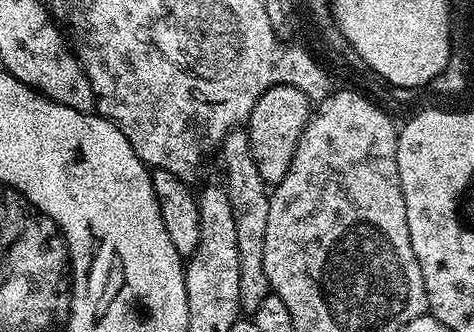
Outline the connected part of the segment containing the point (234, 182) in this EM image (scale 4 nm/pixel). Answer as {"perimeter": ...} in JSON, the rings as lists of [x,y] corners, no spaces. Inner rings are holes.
{"perimeter":[[[245,128],[232,129],[220,146],[222,165],[226,168],[224,188],[232,203],[232,219],[236,219],[236,245],[240,251],[240,303],[247,314],[253,315],[256,307],[272,292],[268,275],[264,275],[264,231],[268,231],[268,207],[271,190],[252,159],[252,143]]]}

